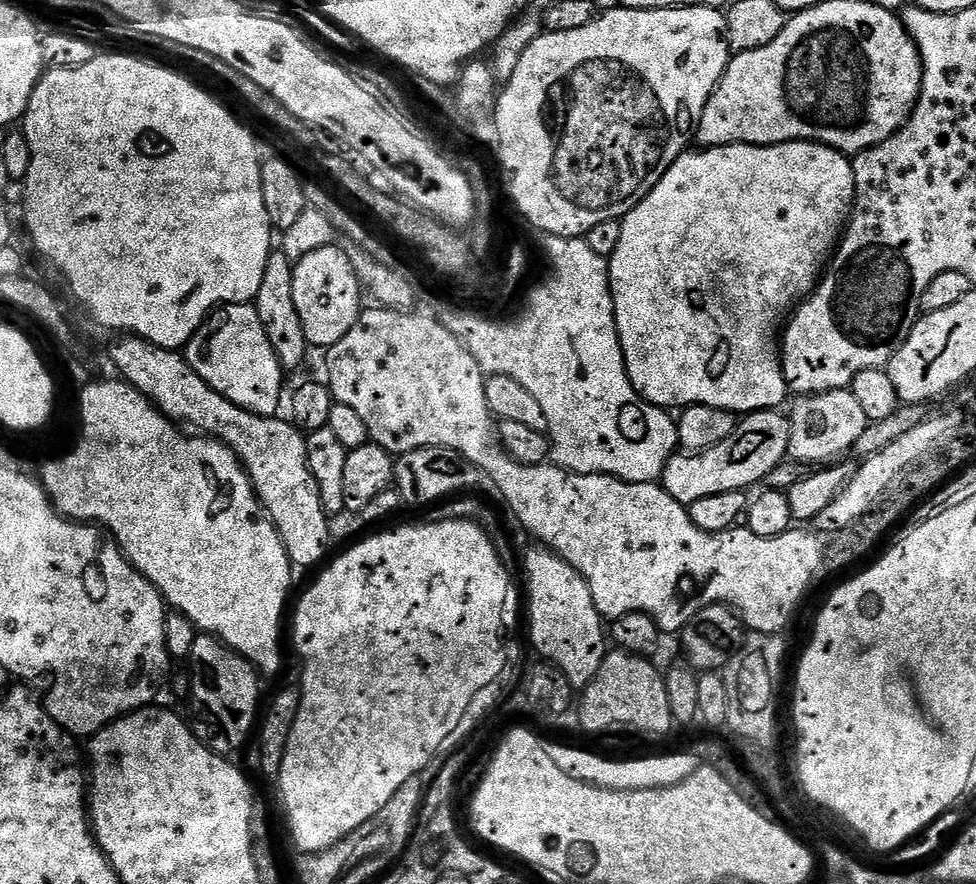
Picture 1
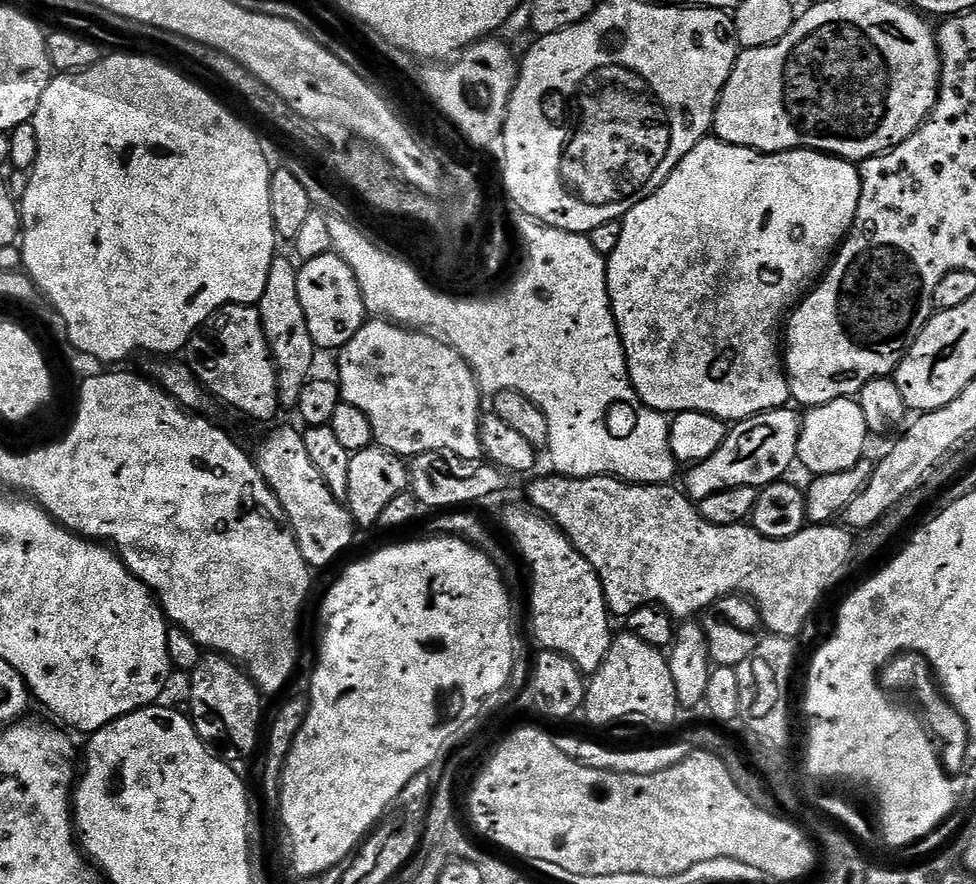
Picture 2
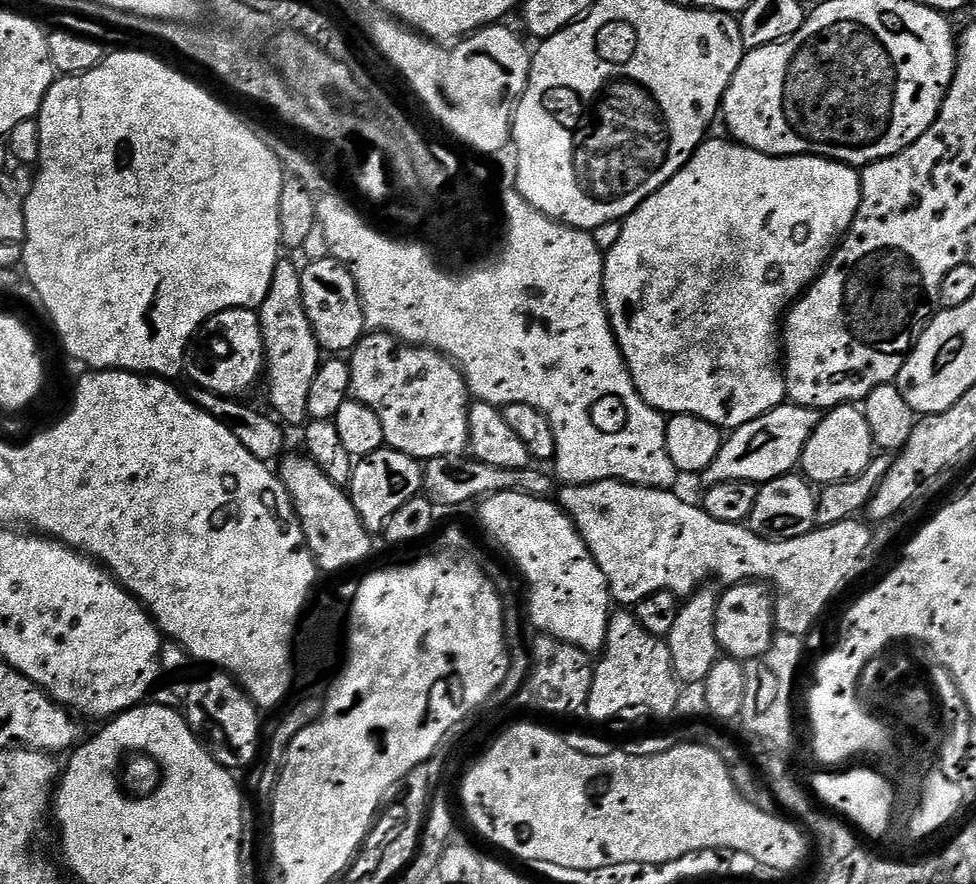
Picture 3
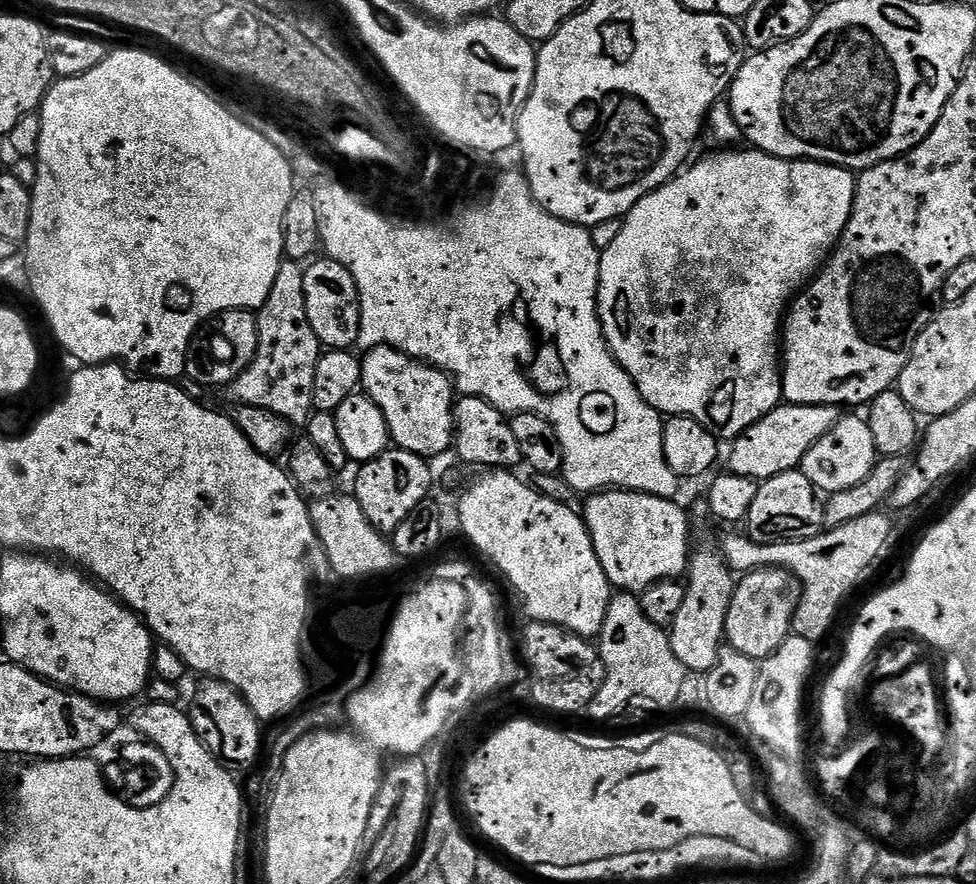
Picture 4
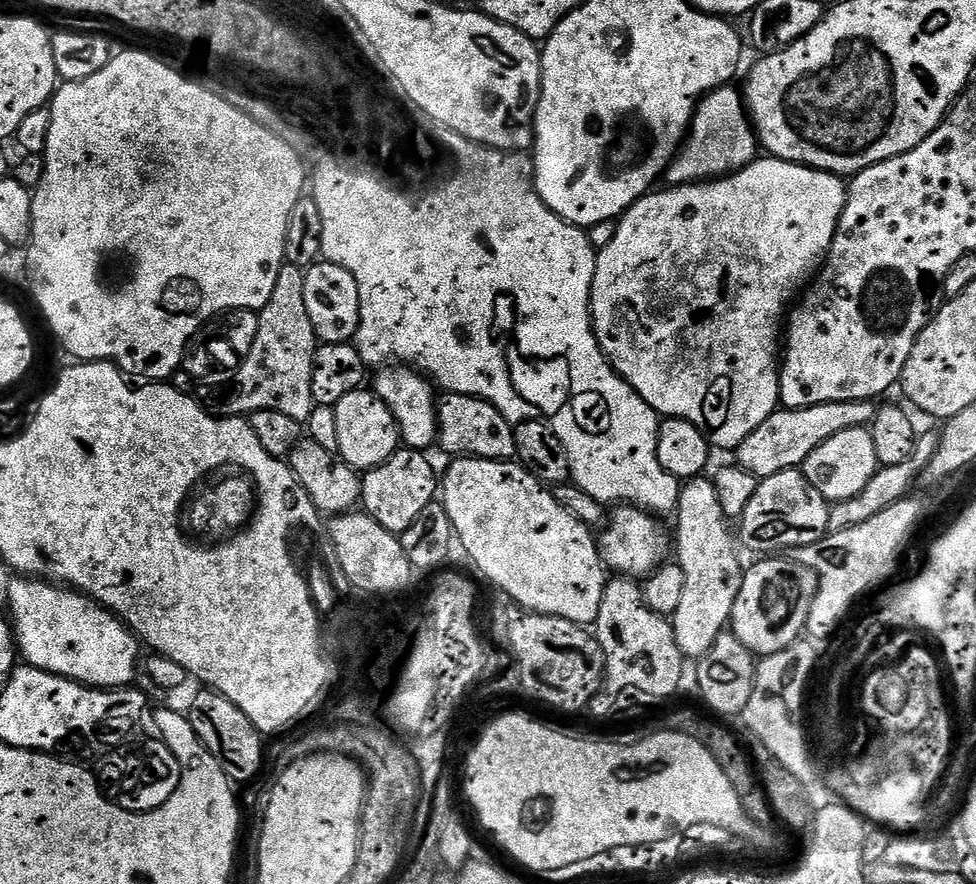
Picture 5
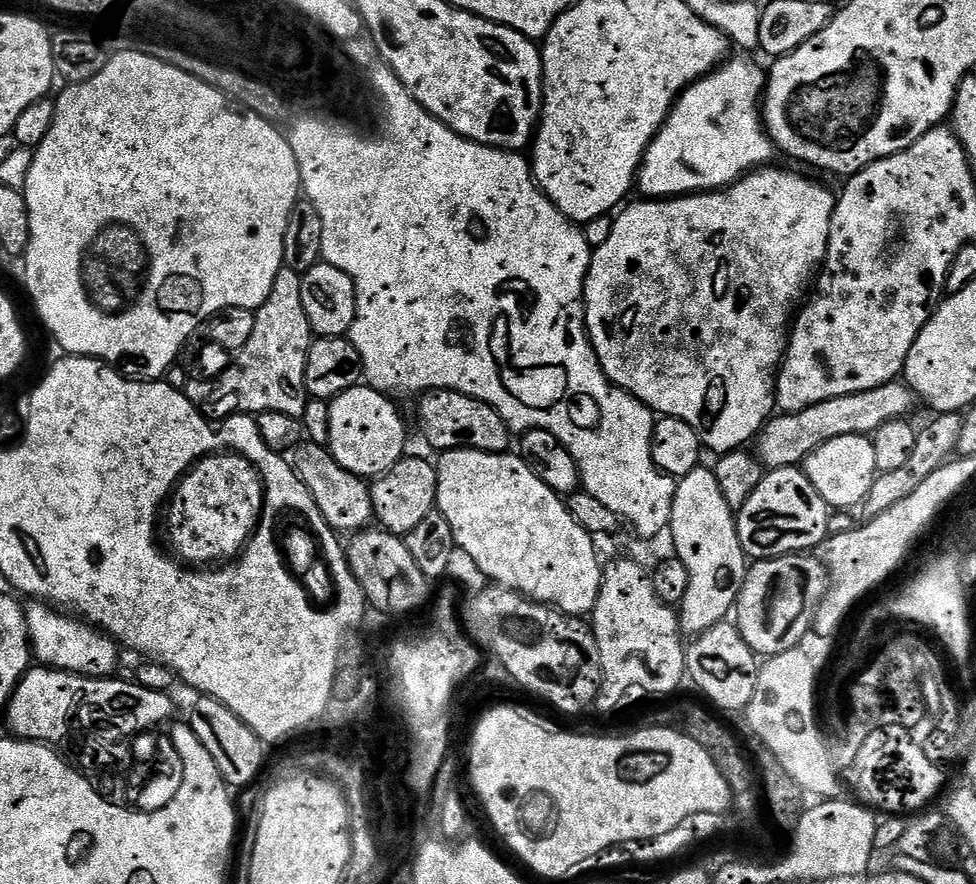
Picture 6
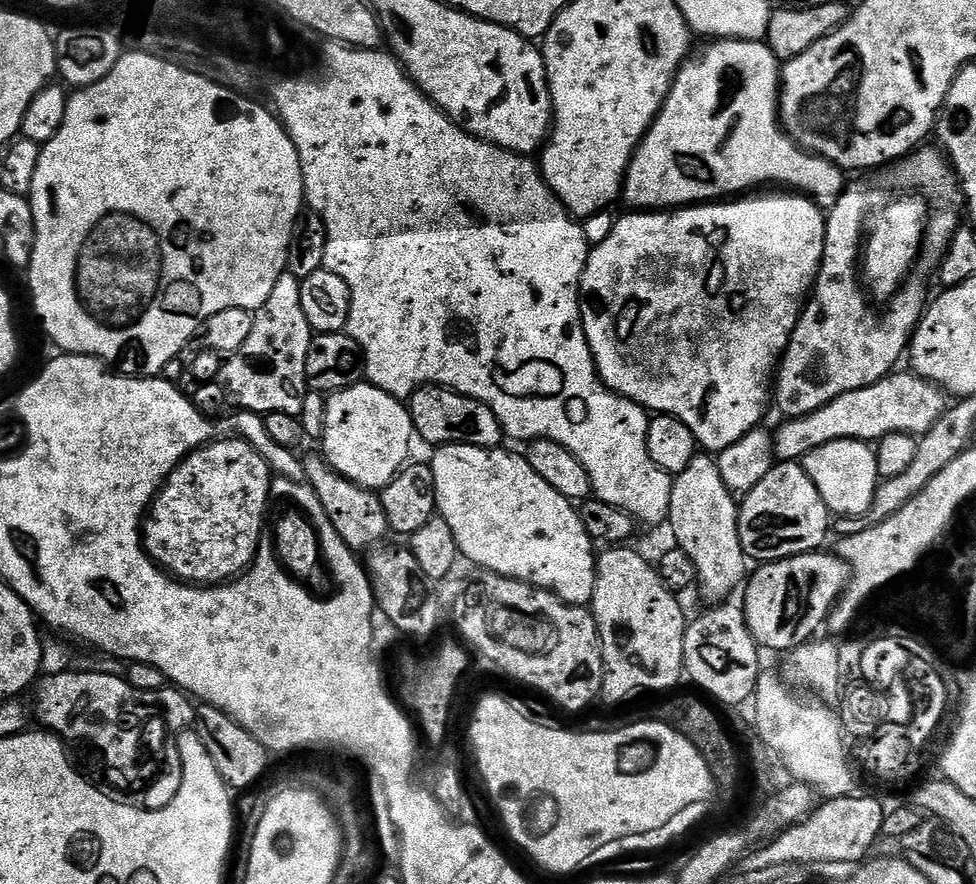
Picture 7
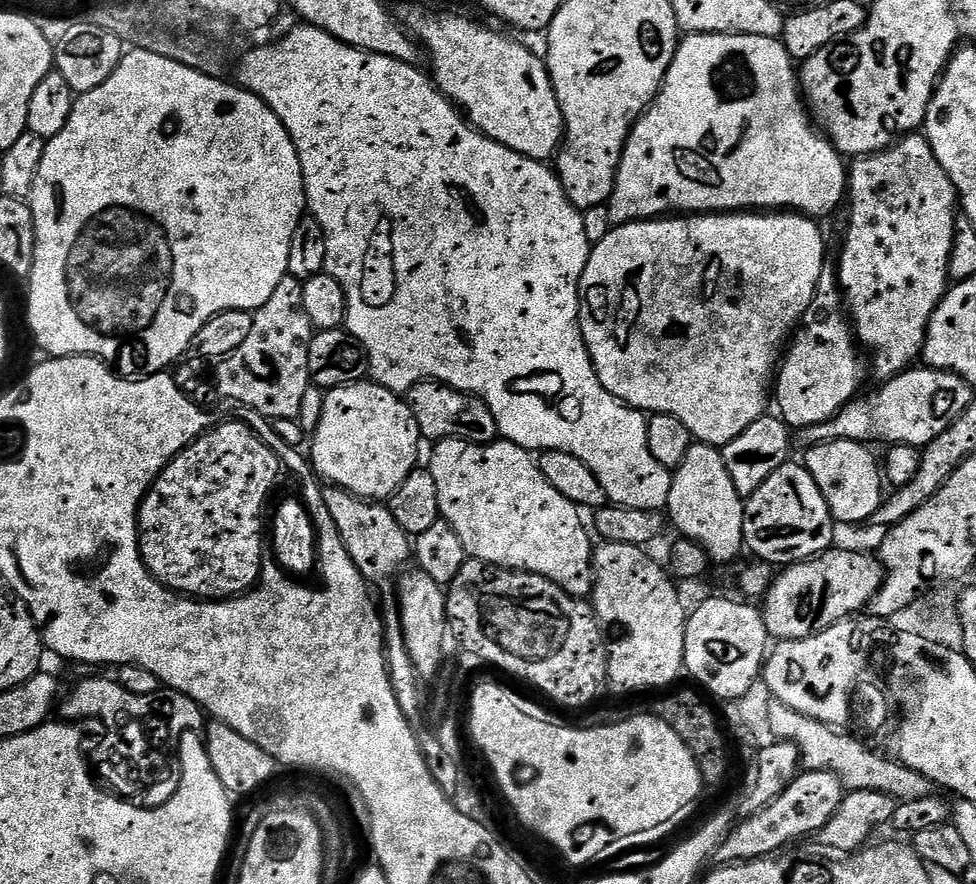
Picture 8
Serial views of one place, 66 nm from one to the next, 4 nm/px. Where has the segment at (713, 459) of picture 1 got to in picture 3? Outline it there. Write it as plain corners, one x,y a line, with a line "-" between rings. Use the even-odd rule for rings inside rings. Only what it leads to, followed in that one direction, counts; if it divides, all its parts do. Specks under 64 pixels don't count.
785,402
746,422
741,428
731,429
724,445
718,450
718,458
714,458
714,462
710,462
708,469
703,472
703,483
709,485
741,480
759,486
779,476
789,475
799,465
802,450
818,426
820,417
819,411

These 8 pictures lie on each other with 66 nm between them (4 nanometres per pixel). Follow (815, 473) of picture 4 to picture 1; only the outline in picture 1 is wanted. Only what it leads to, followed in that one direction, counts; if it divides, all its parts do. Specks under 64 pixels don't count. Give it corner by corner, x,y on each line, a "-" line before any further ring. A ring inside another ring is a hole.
846,388
818,392
815,396
797,395
791,404
792,412
787,413
788,456
800,466
824,466
839,461
843,452
851,453
855,449
858,438
862,438
870,423
861,404
854,399
852,391

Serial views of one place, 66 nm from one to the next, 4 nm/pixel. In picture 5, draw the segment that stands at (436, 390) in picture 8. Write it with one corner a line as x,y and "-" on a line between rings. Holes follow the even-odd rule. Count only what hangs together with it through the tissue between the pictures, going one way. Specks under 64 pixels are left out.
450,392
439,397
436,405
436,430
438,433
438,448
449,452
449,457
476,456
480,460
516,460
516,447
514,446
514,425
502,418
498,410
489,400
479,400
466,394

